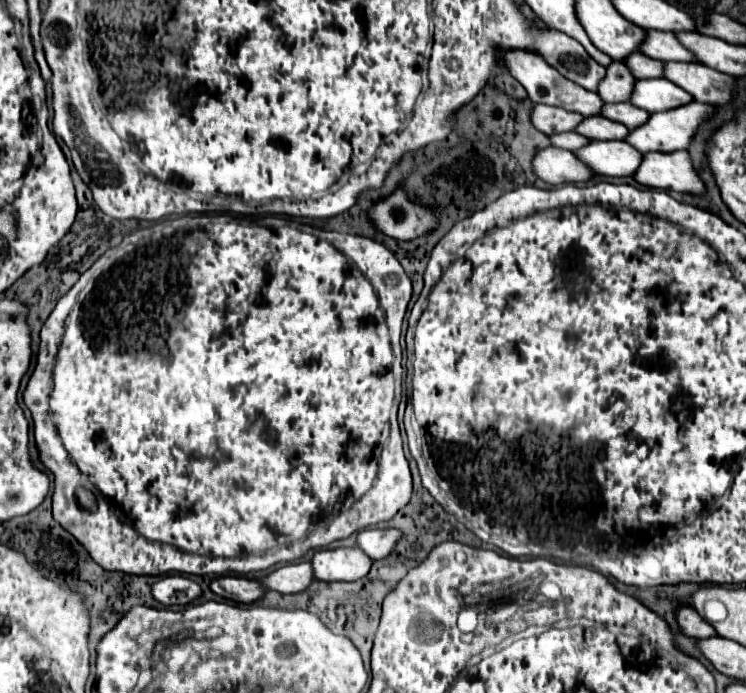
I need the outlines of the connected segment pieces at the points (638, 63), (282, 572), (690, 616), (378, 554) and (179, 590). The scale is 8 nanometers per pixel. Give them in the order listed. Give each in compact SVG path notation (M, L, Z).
M638 52L630 58L626 58L624 62L626 62L626 66L630 66L632 74L638 80L642 80L642 78L660 78L660 76L664 78L664 64L654 60L654 58L648 58L646 54Z
M310 562L286 564L272 572L270 576L262 578L268 590L276 590L280 594L298 594L304 592L314 582L314 570Z
M682 606L678 610L678 624L680 624L680 628L684 630L686 636L694 636L698 640L718 636L714 626L708 624L704 618L700 618L700 614L692 606Z
M396 528L388 530L364 530L358 534L358 548L362 548L372 560L386 558L402 538L402 532Z
M166 576L152 586L152 594L166 606L186 606L202 596L202 588L184 576Z

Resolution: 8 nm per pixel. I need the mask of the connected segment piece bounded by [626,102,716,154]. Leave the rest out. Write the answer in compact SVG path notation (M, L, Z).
M690 102L686 106L680 106L676 110L666 110L666 112L656 112L650 116L650 120L632 130L630 136L626 138L628 144L632 144L636 150L640 150L642 154L646 152L674 152L674 150L688 150L690 142L694 140L698 128L712 120L716 114L716 108L710 104L700 104L700 102Z

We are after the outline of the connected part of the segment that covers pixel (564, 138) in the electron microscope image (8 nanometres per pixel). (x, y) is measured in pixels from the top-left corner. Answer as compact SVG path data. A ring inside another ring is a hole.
M564 132L564 134L554 134L550 136L552 140L552 146L558 146L558 148L566 148L570 152L574 150L580 150L582 146L590 144L590 138L582 136L582 134L576 134L576 132Z

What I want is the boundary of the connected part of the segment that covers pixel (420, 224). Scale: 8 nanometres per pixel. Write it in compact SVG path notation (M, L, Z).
M402 184L384 200L374 202L368 208L368 218L378 232L404 242L416 240L438 226L436 210L410 202Z

